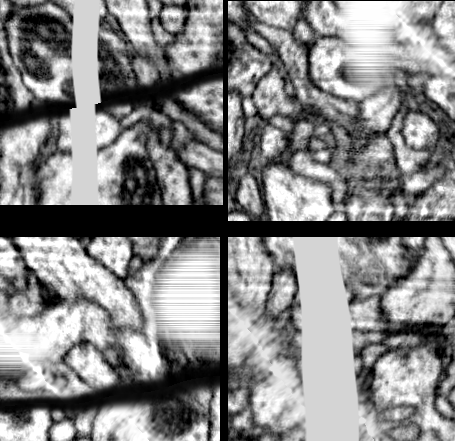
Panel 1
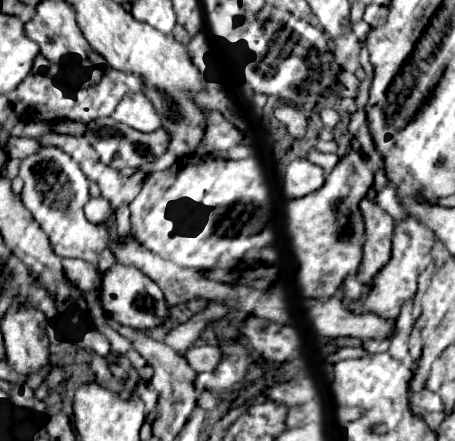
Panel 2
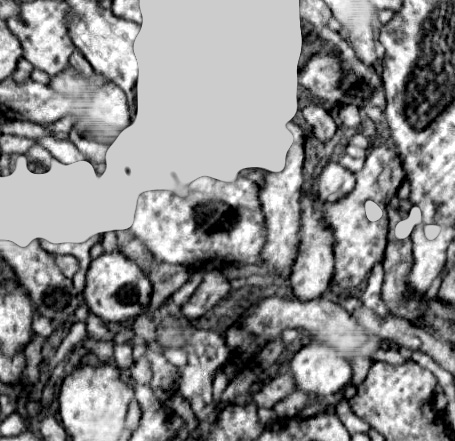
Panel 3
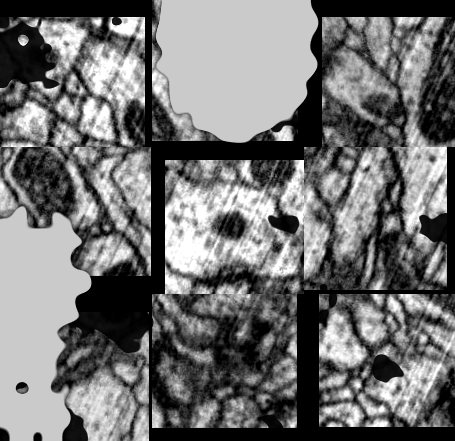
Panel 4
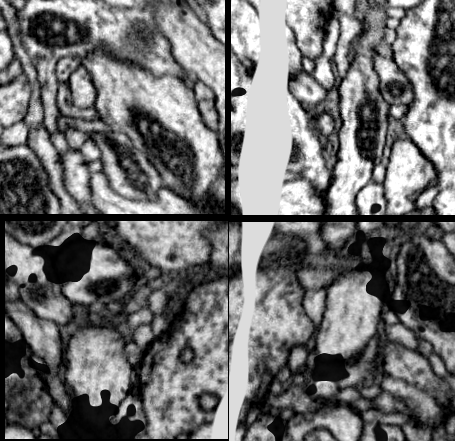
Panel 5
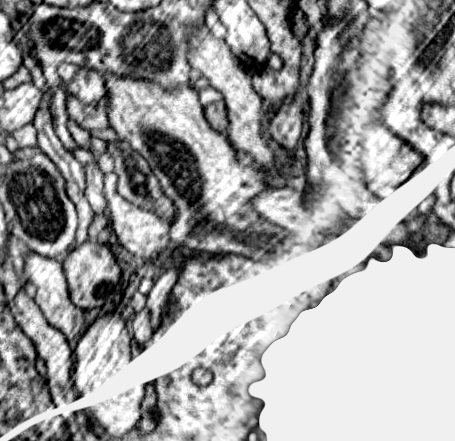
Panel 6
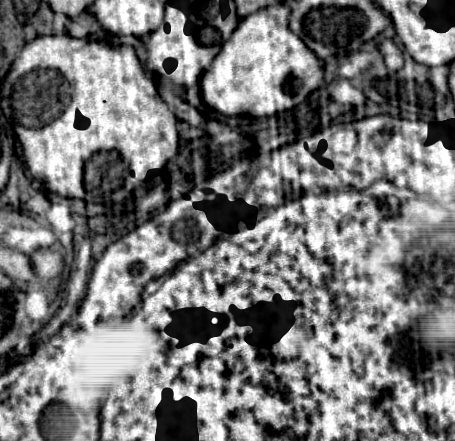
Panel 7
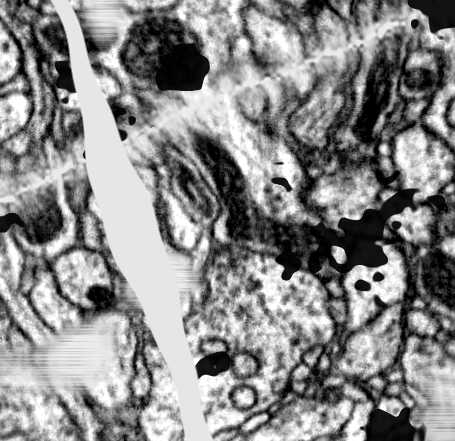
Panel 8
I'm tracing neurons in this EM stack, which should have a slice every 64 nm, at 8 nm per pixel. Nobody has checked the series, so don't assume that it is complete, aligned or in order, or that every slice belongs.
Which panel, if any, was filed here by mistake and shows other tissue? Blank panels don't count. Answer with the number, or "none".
7

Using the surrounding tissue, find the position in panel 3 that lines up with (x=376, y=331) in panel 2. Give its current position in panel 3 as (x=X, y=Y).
(x=399, y=333)

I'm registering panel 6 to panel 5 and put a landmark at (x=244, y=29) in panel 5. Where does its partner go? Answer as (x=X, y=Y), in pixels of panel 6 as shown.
(x=240, y=26)

